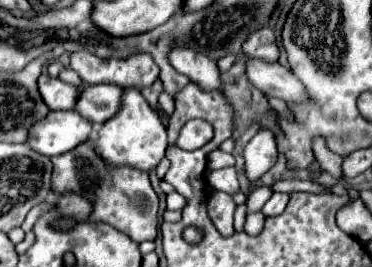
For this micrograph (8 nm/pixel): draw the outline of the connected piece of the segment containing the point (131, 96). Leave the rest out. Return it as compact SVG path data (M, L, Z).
M124 90L124 106L120 106L120 112L102 124L96 138L92 140L92 146L96 148L96 154L110 166L130 166L138 168L142 172L154 170L160 160L164 158L168 140L166 130L160 122L160 116L148 106L148 102L142 98L140 90Z

